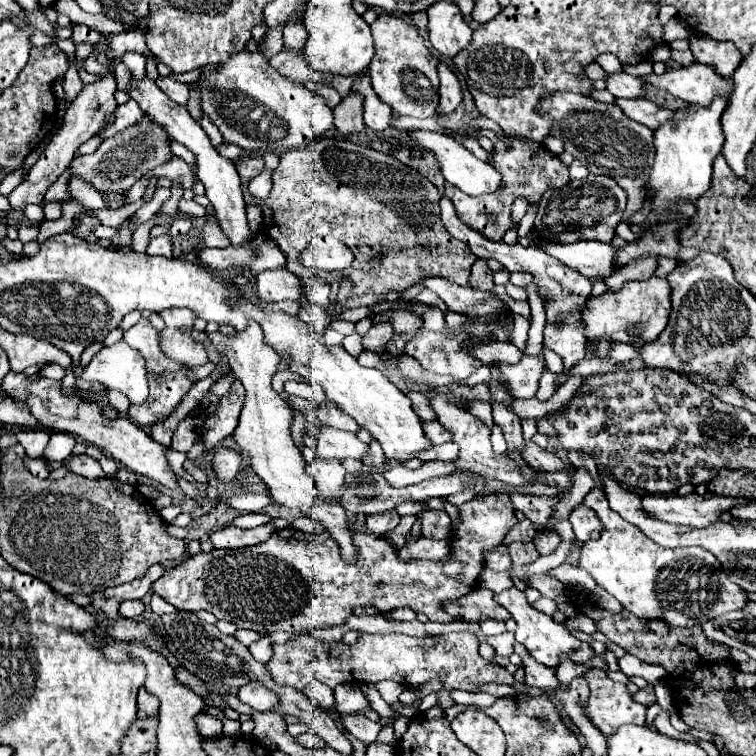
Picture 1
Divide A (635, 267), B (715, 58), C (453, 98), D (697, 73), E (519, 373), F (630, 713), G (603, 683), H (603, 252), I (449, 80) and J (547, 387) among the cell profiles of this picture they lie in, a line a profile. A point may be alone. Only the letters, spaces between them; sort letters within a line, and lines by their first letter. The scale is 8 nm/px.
A
B
C I
D
E
F G
H
J

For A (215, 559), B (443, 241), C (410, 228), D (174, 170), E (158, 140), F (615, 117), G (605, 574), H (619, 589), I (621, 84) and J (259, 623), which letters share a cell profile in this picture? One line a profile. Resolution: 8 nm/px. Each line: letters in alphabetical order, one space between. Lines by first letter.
A J
B C
D
E
F
G H
I

